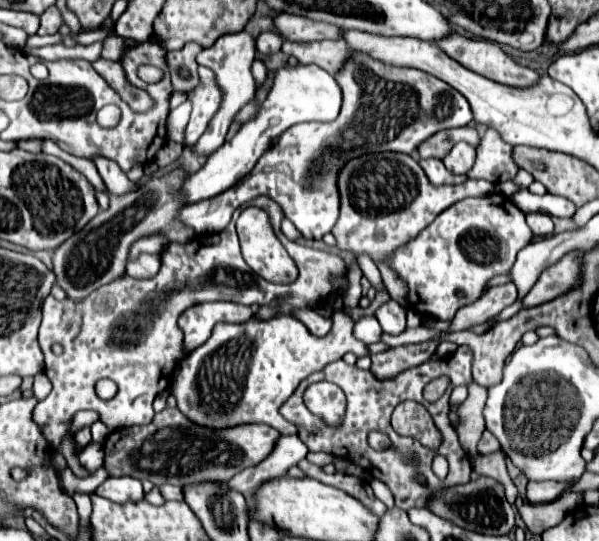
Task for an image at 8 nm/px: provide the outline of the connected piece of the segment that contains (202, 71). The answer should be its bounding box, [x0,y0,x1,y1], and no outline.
[186,67,222,145]

